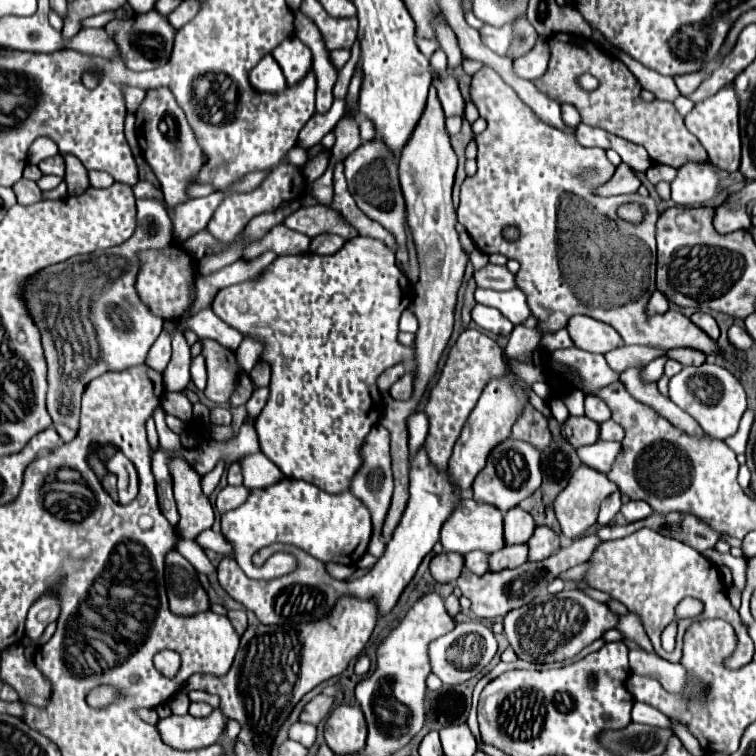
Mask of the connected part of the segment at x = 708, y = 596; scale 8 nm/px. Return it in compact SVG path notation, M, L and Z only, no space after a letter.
M644 528L626 538L602 542L594 552L594 558L590 558L590 562L592 562L592 566L586 572L586 580L592 584L592 588L608 592L614 600L622 602L630 612L634 612L640 618L640 622L660 658L672 662L672 656L680 656L680 628L688 628L692 624L692 620L678 622L678 638L676 638L676 648L672 654L666 654L662 650L660 634L674 620L674 616L676 616L674 610L676 610L676 604L682 600L682 596L694 596L704 602L704 612L702 612L700 620L702 618L704 620L722 618L722 620L730 622L732 628L736 630L738 648L734 652L734 656L730 658L730 668L740 668L752 660L754 644L746 632L746 626L740 620L740 614L732 608L732 604L726 596L726 590L718 578L718 568L712 562L708 562L694 548L690 548L674 538L662 536L650 528Z

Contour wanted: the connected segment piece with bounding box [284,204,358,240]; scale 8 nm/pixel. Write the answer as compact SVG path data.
M322 204L298 208L294 214L290 214L284 220L284 224L288 228L304 228L304 234L310 238L320 234L334 234L336 230L344 240L350 240L358 234L358 230L350 226L346 220L342 220L340 214L336 214L332 208Z

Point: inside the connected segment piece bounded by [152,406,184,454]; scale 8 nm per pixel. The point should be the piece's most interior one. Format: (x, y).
(169, 442)

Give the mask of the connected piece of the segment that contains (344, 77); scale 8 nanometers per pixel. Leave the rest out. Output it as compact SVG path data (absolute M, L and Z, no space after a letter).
M354 42L354 46L352 46L352 58L339 71L338 80L333 88L333 96L335 99L345 99L356 64L358 64L358 58L360 58L358 42Z

